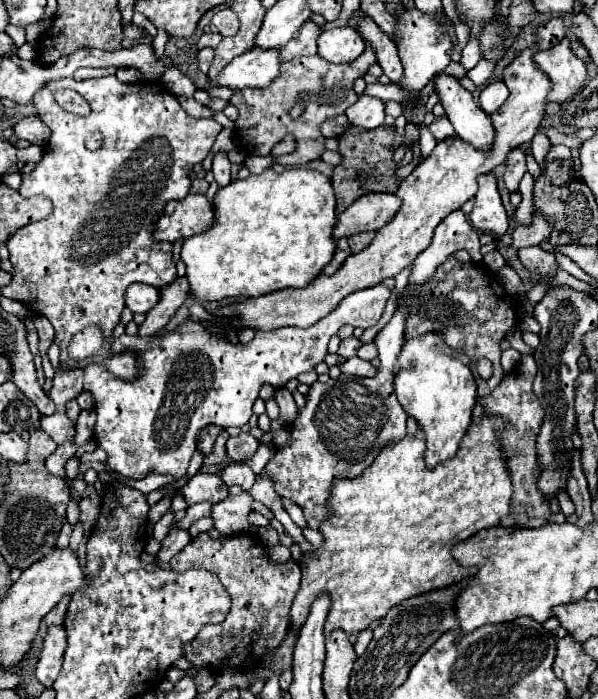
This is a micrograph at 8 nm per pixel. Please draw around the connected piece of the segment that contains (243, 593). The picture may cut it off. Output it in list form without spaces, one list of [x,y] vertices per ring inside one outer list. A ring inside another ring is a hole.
[[[202,532],[170,560],[170,566],[178,572],[190,568],[204,568],[214,572],[232,598],[232,608],[226,614],[226,620],[222,624],[208,624],[198,632],[196,640],[184,646],[184,656],[194,664],[194,668],[242,668],[250,664],[250,658],[262,658],[268,650],[276,648],[288,632],[288,612],[300,588],[302,572],[300,566],[292,560],[282,566],[272,564],[268,558],[268,548],[262,544],[258,534],[246,532],[240,536],[214,540],[208,536],[208,532]]]

